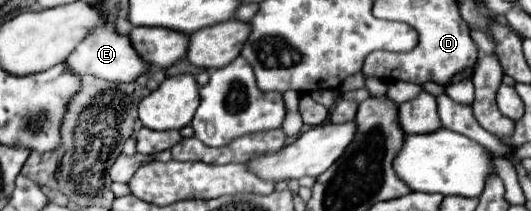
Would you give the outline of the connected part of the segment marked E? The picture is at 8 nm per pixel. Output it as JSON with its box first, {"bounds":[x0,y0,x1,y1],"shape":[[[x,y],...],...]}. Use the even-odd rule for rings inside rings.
{"bounds":[65,26,149,82],"shape":[[[97,26],[89,30],[89,34],[79,42],[79,46],[67,56],[65,64],[69,70],[73,70],[79,76],[93,74],[97,78],[111,80],[111,82],[131,82],[149,70],[147,64],[135,54],[129,36],[119,36],[115,34],[115,30],[109,30],[107,26]]]}

